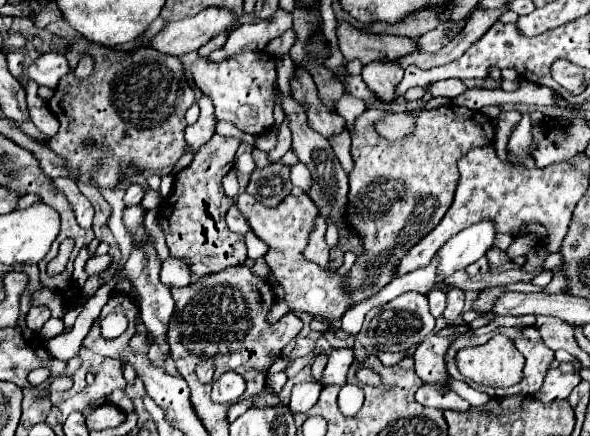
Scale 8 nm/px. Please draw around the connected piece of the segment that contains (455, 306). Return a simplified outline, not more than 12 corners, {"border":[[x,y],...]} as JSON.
{"border":[[448,286],[444,318],[456,324],[464,308],[464,290]]}

